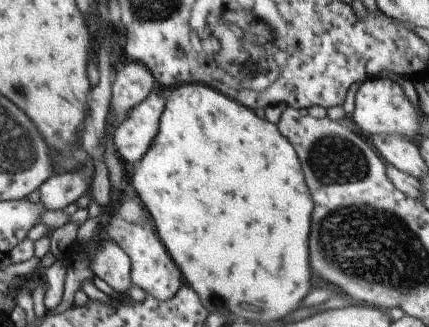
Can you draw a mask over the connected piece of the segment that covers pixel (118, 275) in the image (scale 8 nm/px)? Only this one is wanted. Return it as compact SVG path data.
M102 240L94 250L91 264L94 276L103 280L116 293L126 295L133 285L130 277L128 254L113 241Z

